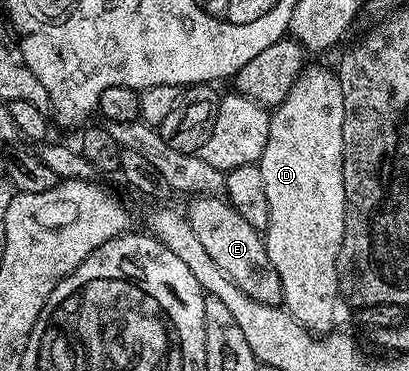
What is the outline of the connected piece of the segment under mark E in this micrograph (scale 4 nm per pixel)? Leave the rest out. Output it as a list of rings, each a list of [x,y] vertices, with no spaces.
[[[194,194],[189,197],[190,205],[184,208],[184,215],[187,223],[192,228],[192,234],[196,234],[196,239],[204,246],[204,250],[224,270],[248,298],[256,298],[256,302],[277,305],[280,300],[278,290],[278,276],[272,270],[268,262],[266,253],[266,241],[263,233],[257,228],[248,226],[240,214],[231,208],[225,199],[213,196],[203,196]]]

